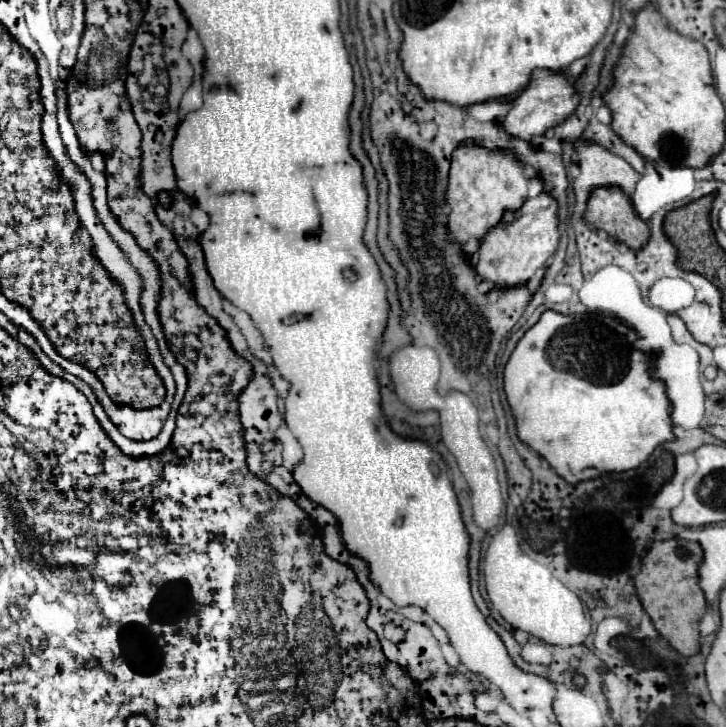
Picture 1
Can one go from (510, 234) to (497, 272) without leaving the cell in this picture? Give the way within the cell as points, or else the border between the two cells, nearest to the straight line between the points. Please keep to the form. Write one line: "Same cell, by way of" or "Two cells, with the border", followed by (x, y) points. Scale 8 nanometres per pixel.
Same cell, by way of (508, 254)

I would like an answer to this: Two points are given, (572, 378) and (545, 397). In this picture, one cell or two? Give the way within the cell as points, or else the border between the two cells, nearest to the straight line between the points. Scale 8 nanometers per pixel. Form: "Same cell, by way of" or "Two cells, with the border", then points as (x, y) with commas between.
Same cell, by way of (562, 394)

